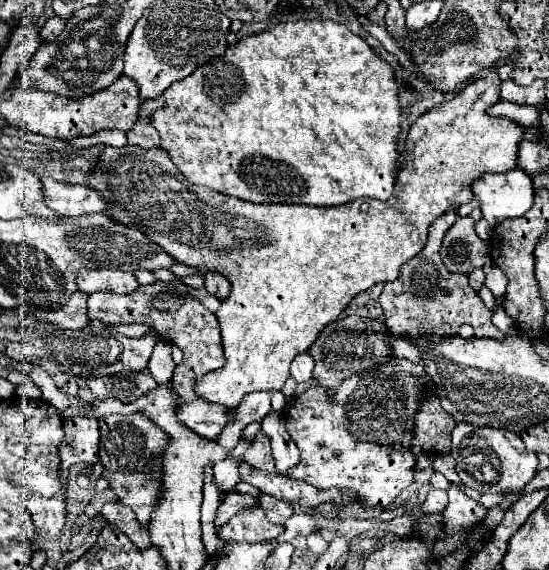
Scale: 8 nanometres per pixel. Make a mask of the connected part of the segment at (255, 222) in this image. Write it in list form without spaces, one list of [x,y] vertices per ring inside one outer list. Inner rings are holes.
[[[491,72],[489,76],[481,78],[481,80],[473,80],[471,84],[467,84],[467,88],[463,88],[459,94],[455,94],[455,98],[451,98],[449,102],[445,102],[439,108],[433,108],[429,112],[425,112],[423,116],[419,116],[407,136],[407,142],[413,142],[413,150],[411,150],[411,164],[409,168],[405,168],[405,156],[399,162],[399,176],[395,182],[395,192],[387,202],[381,202],[377,198],[357,198],[349,204],[341,204],[341,206],[329,206],[329,208],[317,208],[317,206],[287,206],[287,204],[253,204],[253,202],[245,202],[241,198],[231,198],[231,196],[223,196],[215,190],[209,190],[205,186],[191,186],[185,180],[179,180],[181,172],[173,166],[169,154],[163,148],[151,148],[151,150],[143,150],[139,146],[103,146],[103,150],[97,156],[97,166],[91,172],[85,172],[85,180],[91,188],[99,190],[101,196],[105,200],[109,200],[109,212],[105,212],[107,216],[113,216],[115,220],[121,220],[121,224],[125,224],[127,228],[137,228],[139,232],[145,232],[145,236],[149,236],[149,240],[153,240],[157,246],[161,246],[165,252],[169,252],[169,256],[173,256],[175,262],[187,264],[187,266],[195,266],[195,268],[207,268],[213,272],[221,272],[229,278],[231,282],[231,294],[229,298],[223,302],[223,306],[217,310],[217,318],[221,324],[221,336],[223,336],[223,348],[225,348],[225,366],[213,372],[207,372],[203,378],[199,378],[195,382],[195,392],[207,400],[207,402],[217,402],[227,406],[229,410],[235,410],[237,404],[241,402],[241,398],[249,392],[255,390],[281,390],[287,376],[289,376],[289,364],[293,362],[293,358],[301,352],[305,352],[317,338],[317,334],[333,320],[337,320],[337,316],[347,308],[347,304],[351,302],[351,298],[355,298],[357,294],[369,290],[371,286],[379,284],[379,282],[391,282],[399,276],[399,268],[411,260],[415,254],[421,252],[421,248],[427,242],[427,228],[447,210],[455,210],[463,204],[467,204],[469,200],[473,200],[473,190],[471,184],[475,178],[479,178],[485,172],[507,172],[517,168],[517,152],[519,152],[519,144],[525,138],[525,130],[519,122],[505,118],[505,116],[491,116],[487,112],[487,108],[495,106],[497,102],[501,102],[499,96],[501,90],[501,78],[497,72]]]

